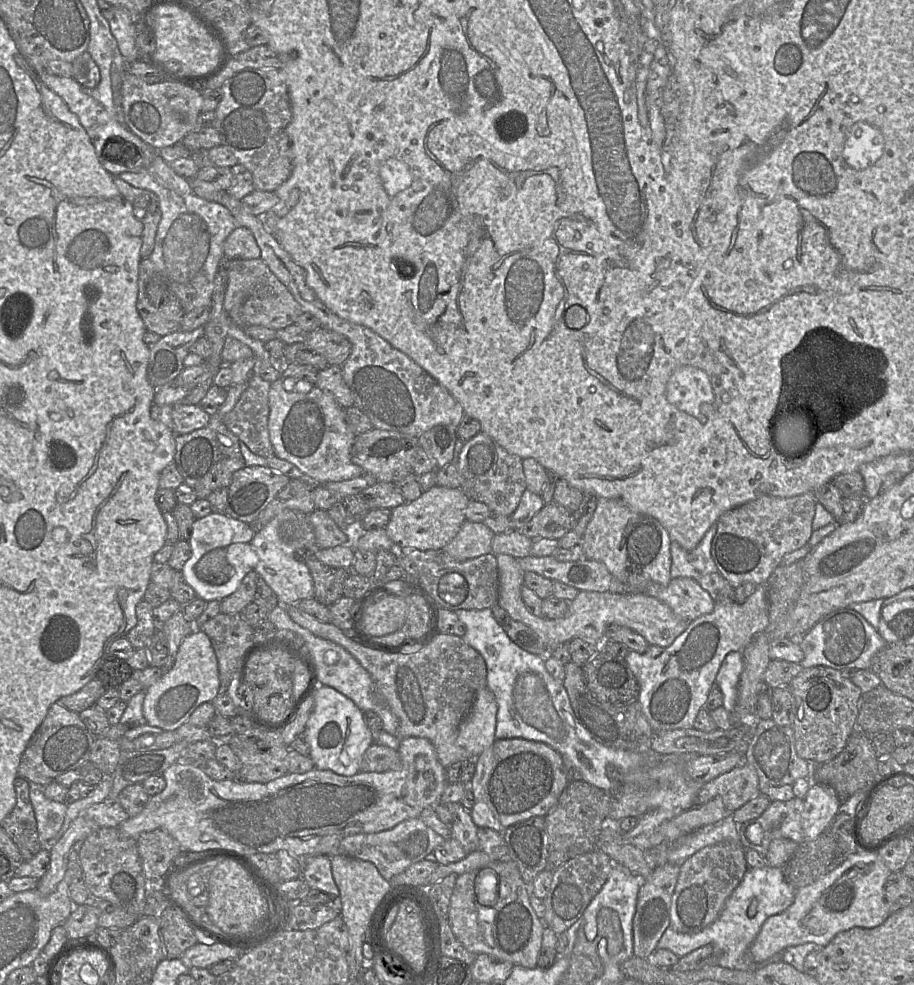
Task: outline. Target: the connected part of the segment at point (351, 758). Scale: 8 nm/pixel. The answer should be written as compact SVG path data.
M315 683L306 700L314 698L314 706L304 730L310 744L310 758L315 768L331 770L342 776L353 776L360 772L359 767L365 751L374 743L364 712L344 694L336 689Z

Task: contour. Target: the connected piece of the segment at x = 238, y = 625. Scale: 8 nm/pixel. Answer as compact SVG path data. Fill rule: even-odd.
M219 613L196 629L204 632L211 641L218 662L218 696L226 694L235 673L239 670L244 651L254 643L254 628L240 613Z

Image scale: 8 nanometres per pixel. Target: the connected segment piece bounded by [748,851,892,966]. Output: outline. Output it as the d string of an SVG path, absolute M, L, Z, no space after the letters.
M857 851L829 874L796 890L793 903L785 911L767 918L749 948L750 961L754 966L763 965L775 955L782 953L787 947L814 943L819 948L823 948L840 932L854 927L874 928L880 926L891 914L885 899L885 883L891 873L878 854Z

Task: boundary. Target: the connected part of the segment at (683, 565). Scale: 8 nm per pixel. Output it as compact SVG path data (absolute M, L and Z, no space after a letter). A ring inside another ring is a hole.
M717 523L708 529L693 550L686 550L676 541L671 541L671 579L688 577L697 581L707 574L718 571L711 554L712 542L716 532Z

